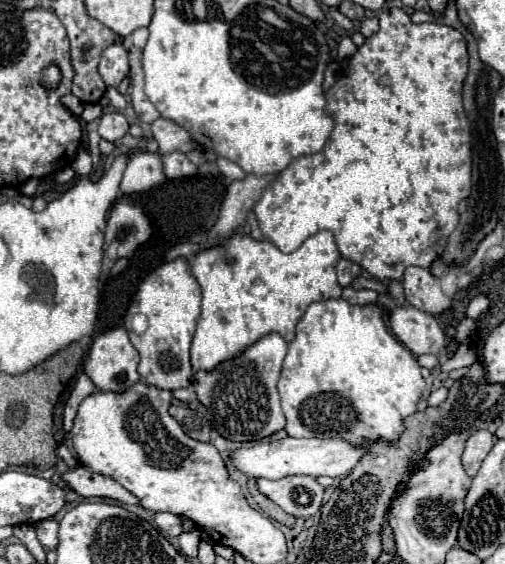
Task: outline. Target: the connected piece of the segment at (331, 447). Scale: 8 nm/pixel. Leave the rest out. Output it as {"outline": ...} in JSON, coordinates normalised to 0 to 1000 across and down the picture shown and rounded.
{"outline":[[[562,775],[550,782],[507,782],[499,793],[479,793],[455,803],[459,824],[499,849],[558,849],[570,842],[614,842],[614,846],[685,846],[721,807],[725,789],[701,796],[677,778],[582,778]]]}

